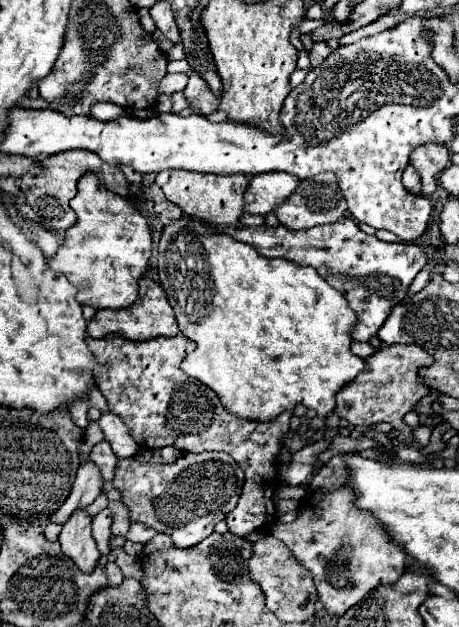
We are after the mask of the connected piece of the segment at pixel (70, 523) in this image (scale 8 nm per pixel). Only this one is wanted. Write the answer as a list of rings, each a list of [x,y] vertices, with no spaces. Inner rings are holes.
[[[85,510],[73,512],[73,516],[63,524],[59,544],[63,554],[71,558],[81,572],[93,572],[99,560],[99,552],[91,536],[91,518]]]

